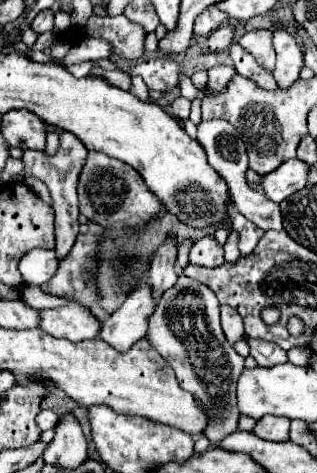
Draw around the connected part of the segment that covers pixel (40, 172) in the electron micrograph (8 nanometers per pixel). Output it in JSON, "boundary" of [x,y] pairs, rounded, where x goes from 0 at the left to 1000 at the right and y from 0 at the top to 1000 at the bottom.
{"boundary":[[[192,277],[186,285],[192,307],[186,319],[161,332],[148,332],[142,323],[117,323],[117,319],[73,319],[73,340],[79,340],[79,357],[73,370],[110,370],[117,378],[129,378],[167,416],[167,446],[174,446],[174,535],[180,548],[205,548],[211,535],[224,531],[237,501],[249,493],[249,429],[243,429],[243,387],[249,387],[249,370],[256,357],[274,340],[274,315],[268,307],[256,307],[256,298],[243,298],[243,290],[230,290],[230,281],[205,281]]]}

